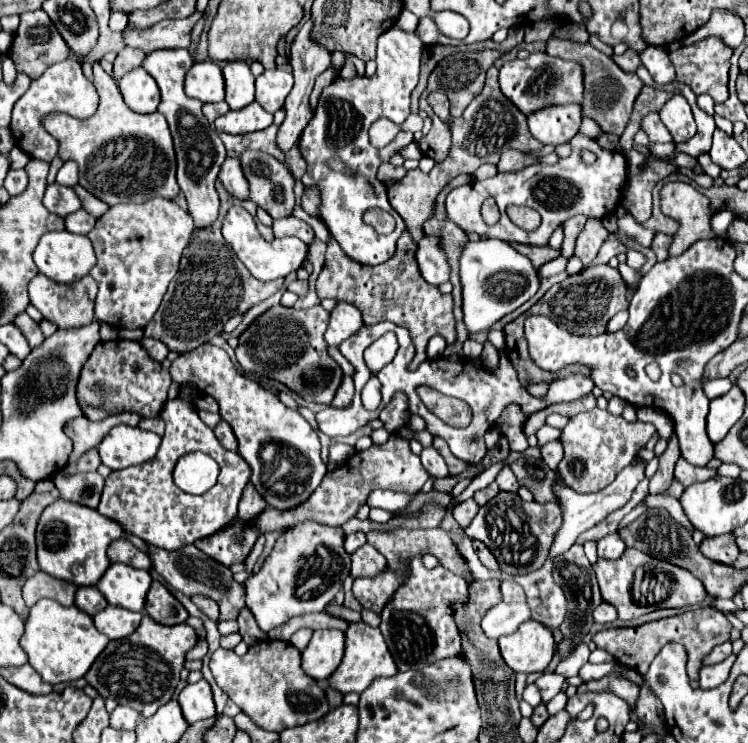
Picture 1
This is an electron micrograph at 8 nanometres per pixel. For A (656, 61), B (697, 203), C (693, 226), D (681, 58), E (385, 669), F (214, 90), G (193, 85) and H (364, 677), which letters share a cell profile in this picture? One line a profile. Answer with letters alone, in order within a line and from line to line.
A
B C
D
E H
F G

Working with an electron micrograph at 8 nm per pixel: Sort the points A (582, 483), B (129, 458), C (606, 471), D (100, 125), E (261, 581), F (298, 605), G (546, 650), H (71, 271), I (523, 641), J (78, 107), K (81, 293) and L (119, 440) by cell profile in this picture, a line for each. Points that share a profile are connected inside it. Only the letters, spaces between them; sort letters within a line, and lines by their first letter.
A C
B L
D
E F
G I
H
J
K

